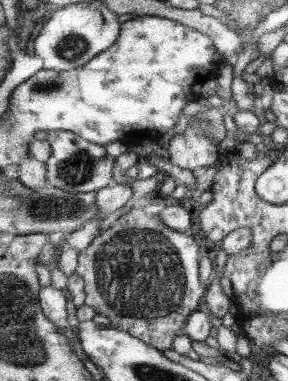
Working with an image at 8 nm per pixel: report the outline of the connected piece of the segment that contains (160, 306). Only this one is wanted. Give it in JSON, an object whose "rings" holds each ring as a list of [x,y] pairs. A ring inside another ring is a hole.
{"rings":[[[141,203],[134,205],[128,213],[121,215],[109,229],[103,231],[78,253],[75,274],[85,282],[86,305],[93,307],[99,314],[111,320],[110,328],[127,331],[143,340],[145,344],[161,352],[172,350],[177,331],[187,326],[191,311],[197,311],[203,299],[203,285],[199,281],[199,245],[189,232],[173,230],[163,223],[159,215],[145,212]]]}

